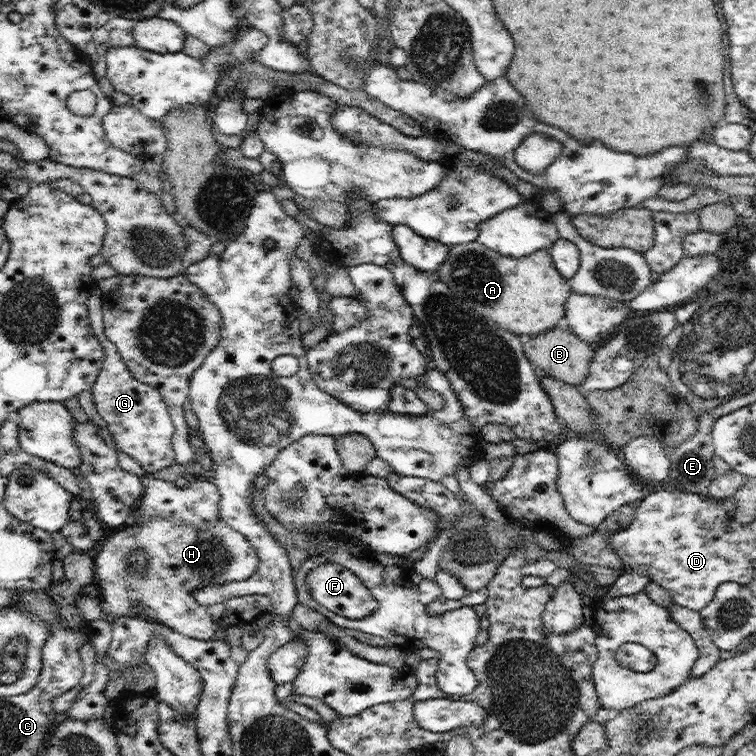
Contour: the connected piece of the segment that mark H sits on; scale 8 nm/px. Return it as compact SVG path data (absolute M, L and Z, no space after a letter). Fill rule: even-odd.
M158 515L144 521L141 525L126 524L123 530L110 534L102 542L102 550L94 557L94 560L95 576L92 583L100 589L103 598L100 606L108 614L107 619L110 623L114 623L120 617L142 617L165 625L184 636L208 641L215 637L223 625L225 627L231 623L243 625L248 619L264 614L271 607L270 599L264 595L237 596L207 607L200 606L194 598L193 590L196 590L198 586L213 582L226 584L250 579L253 578L257 569L259 556L256 549L241 532L228 526L221 518L216 524L204 530L198 530L174 519L165 519ZM136 549L142 549L148 559L145 572L133 570L131 562L127 560L131 550Z

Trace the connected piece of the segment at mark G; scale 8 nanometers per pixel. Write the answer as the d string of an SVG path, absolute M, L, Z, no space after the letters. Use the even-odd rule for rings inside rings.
M96 288L87 300L90 326L104 349L104 364L91 388L93 402L118 448L132 456L147 473L156 472L175 463L171 443L175 426L160 391L145 382L138 382L130 374L116 345L106 338L103 325L103 294L102 290Z

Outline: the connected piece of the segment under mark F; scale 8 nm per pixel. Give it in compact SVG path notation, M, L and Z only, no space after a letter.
M335 562L318 564L316 568L309 572L305 582L311 597L324 609L328 609L339 616L360 620L360 618L373 614L377 609L377 600L368 588L349 568L341 564Z

